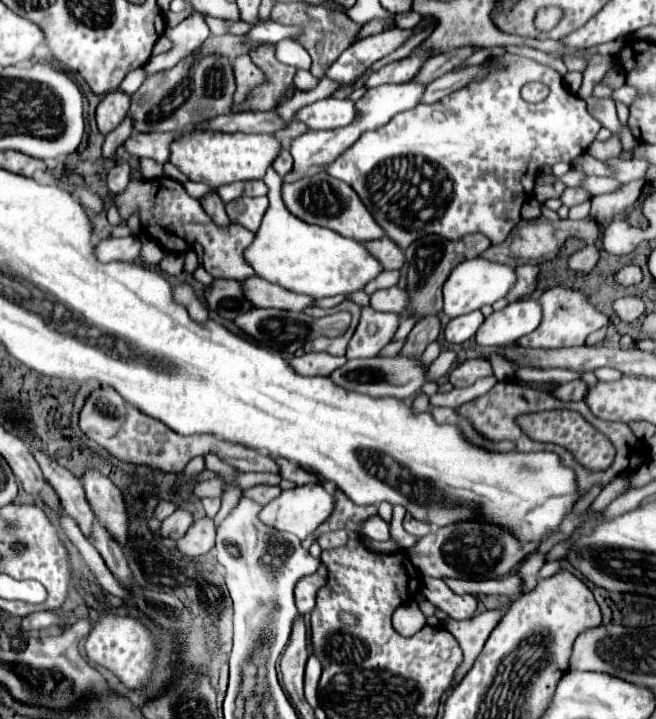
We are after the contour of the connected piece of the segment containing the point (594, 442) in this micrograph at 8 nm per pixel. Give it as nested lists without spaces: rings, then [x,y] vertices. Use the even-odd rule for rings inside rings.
[[[570,409],[542,411],[542,419],[538,421],[536,429],[538,429],[538,437],[534,441],[550,441],[566,447],[568,451],[574,453],[576,461],[580,461],[584,467],[592,471],[606,469],[614,459],[614,447],[610,445],[610,441],[604,439],[604,435],[596,431],[596,427],[588,425],[588,421],[584,421],[584,417],[580,417],[576,411],[570,411]]]

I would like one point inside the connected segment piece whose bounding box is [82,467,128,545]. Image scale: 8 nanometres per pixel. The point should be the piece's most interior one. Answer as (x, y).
(104, 497)

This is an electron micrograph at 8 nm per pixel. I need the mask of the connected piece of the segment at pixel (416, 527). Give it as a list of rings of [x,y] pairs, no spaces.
[[[410,515],[404,517],[404,529],[406,529],[410,535],[416,535],[416,537],[424,537],[424,535],[430,533],[430,527],[428,527],[428,525],[414,521]]]

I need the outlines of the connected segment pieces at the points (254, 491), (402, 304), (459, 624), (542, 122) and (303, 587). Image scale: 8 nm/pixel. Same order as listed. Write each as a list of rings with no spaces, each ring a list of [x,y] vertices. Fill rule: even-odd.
[[[256,485],[256,487],[252,487],[252,489],[246,489],[244,491],[244,495],[246,497],[250,497],[250,499],[254,499],[256,503],[260,503],[260,505],[268,505],[268,501],[272,501],[272,499],[276,499],[278,495],[280,495],[280,487],[270,487],[270,485]]]
[[[390,287],[374,293],[370,297],[370,307],[376,311],[388,311],[388,313],[402,313],[410,307],[408,291],[400,287]]]
[[[500,607],[500,609],[492,609],[492,611],[484,611],[480,615],[474,615],[472,619],[466,619],[466,621],[456,621],[456,619],[442,619],[442,625],[444,629],[448,629],[456,641],[460,643],[462,651],[464,651],[464,661],[460,665],[460,669],[456,671],[456,683],[460,683],[460,679],[464,677],[464,673],[468,673],[468,669],[474,665],[476,657],[480,655],[488,635],[492,633],[492,629],[498,625],[498,621],[502,619],[504,611],[508,607]]]
[[[510,53],[498,57],[496,61],[504,65],[500,71],[492,71],[486,79],[474,81],[438,103],[422,103],[416,105],[416,109],[402,111],[380,129],[366,131],[346,153],[326,167],[328,175],[346,181],[358,193],[378,225],[402,249],[430,233],[444,235],[446,239],[460,239],[468,233],[484,233],[490,237],[492,245],[502,243],[518,225],[524,201],[534,195],[542,167],[550,167],[558,161],[574,163],[596,139],[602,125],[586,111],[584,99],[572,95],[564,87],[560,73],[532,59]],[[528,81],[548,85],[550,95],[542,103],[526,103],[520,97],[520,89]]]
[[[322,565],[314,575],[310,577],[304,577],[296,583],[296,589],[294,589],[294,597],[296,597],[296,607],[300,611],[300,615],[308,615],[312,613],[314,605],[316,605],[316,591],[326,583],[326,567]]]

